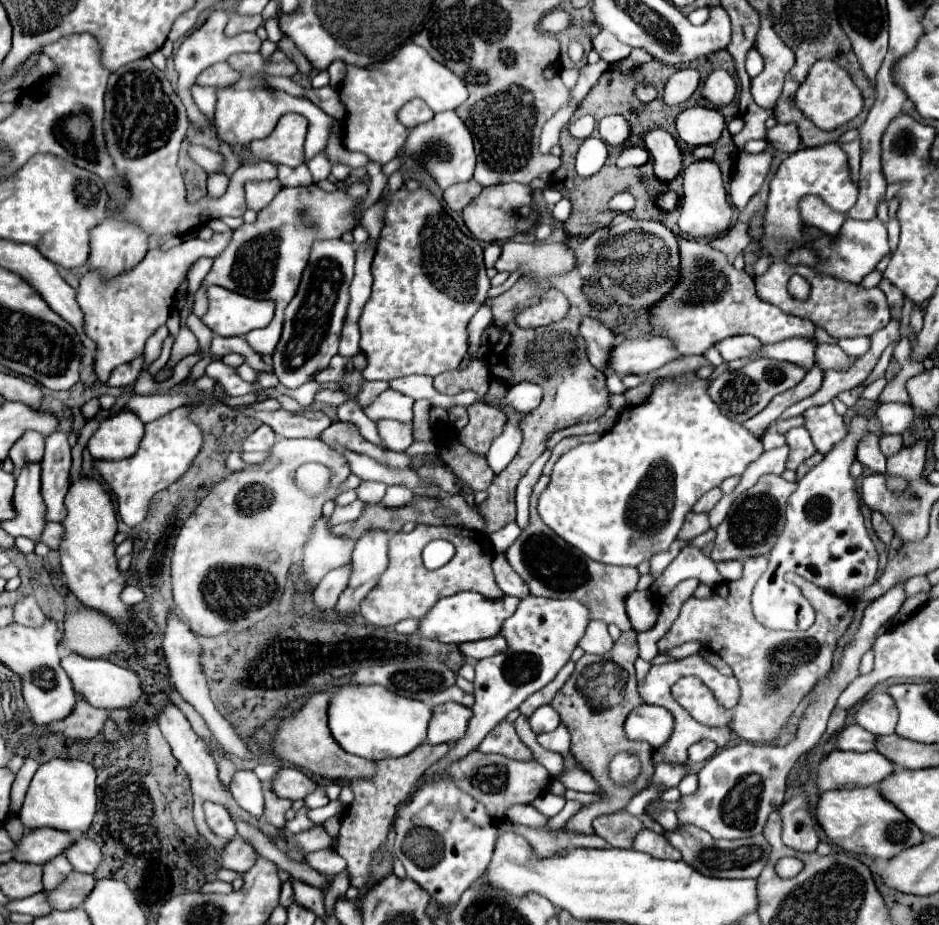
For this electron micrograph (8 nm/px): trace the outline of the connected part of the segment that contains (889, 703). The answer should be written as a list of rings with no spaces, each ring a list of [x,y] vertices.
[[[876,692],[868,700],[864,700],[856,714],[854,720],[858,726],[864,730],[882,736],[882,734],[892,734],[896,728],[896,706],[894,700],[886,692]]]

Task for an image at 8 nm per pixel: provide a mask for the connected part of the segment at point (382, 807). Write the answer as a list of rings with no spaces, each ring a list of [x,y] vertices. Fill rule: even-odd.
[[[420,744],[416,750],[412,750],[406,756],[378,760],[376,772],[372,776],[352,780],[350,788],[354,792],[354,802],[348,806],[346,814],[342,816],[340,836],[338,836],[338,844],[336,844],[336,852],[348,862],[352,886],[360,886],[362,882],[368,880],[374,854],[376,854],[376,850],[382,850],[386,844],[396,806],[408,798],[408,794],[414,790],[414,786],[418,784],[424,770],[430,764],[434,764],[436,760],[440,760],[440,756],[444,756],[448,750],[450,750],[450,744],[440,744],[440,746]]]

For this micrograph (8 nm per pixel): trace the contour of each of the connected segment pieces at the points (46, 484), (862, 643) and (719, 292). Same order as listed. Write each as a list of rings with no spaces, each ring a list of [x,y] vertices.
[[[54,432],[46,438],[46,452],[40,462],[42,474],[40,474],[40,492],[46,506],[46,520],[60,522],[64,512],[64,496],[68,492],[68,476],[70,476],[70,444],[68,436],[70,432]]]
[[[900,582],[892,586],[884,596],[876,598],[862,616],[862,622],[854,634],[854,638],[844,646],[842,658],[838,666],[834,666],[824,680],[820,680],[808,700],[808,706],[800,718],[796,738],[784,746],[784,748],[770,748],[768,744],[738,744],[724,750],[718,750],[706,766],[698,772],[698,792],[694,796],[682,796],[682,810],[678,812],[678,820],[682,824],[694,824],[706,832],[710,832],[712,838],[750,838],[762,832],[766,818],[772,810],[778,810],[784,802],[784,790],[786,790],[786,778],[792,770],[794,762],[808,750],[812,750],[822,734],[826,732],[826,724],[830,718],[830,712],[836,706],[838,696],[846,690],[846,686],[860,676],[860,658],[864,652],[868,652],[878,636],[878,630],[900,610],[900,606],[906,600],[906,582]]]
[[[676,236],[676,240],[680,244],[680,280],[646,314],[628,312],[622,316],[612,328],[614,336],[622,336],[638,326],[640,318],[646,318],[648,324],[682,354],[704,354],[716,340],[736,334],[752,334],[762,344],[774,344],[792,336],[814,336],[816,326],[810,320],[788,316],[760,300],[754,290],[754,278],[746,270],[736,270],[726,260],[726,254],[712,248],[706,238],[686,240]]]

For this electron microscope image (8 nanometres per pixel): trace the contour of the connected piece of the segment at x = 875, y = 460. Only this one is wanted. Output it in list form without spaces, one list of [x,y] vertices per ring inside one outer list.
[[[866,434],[864,436],[862,444],[858,446],[856,458],[858,458],[858,462],[862,462],[864,466],[872,468],[874,472],[882,474],[886,470],[886,458],[880,452],[880,448],[878,448],[878,436],[874,436],[874,434]]]

